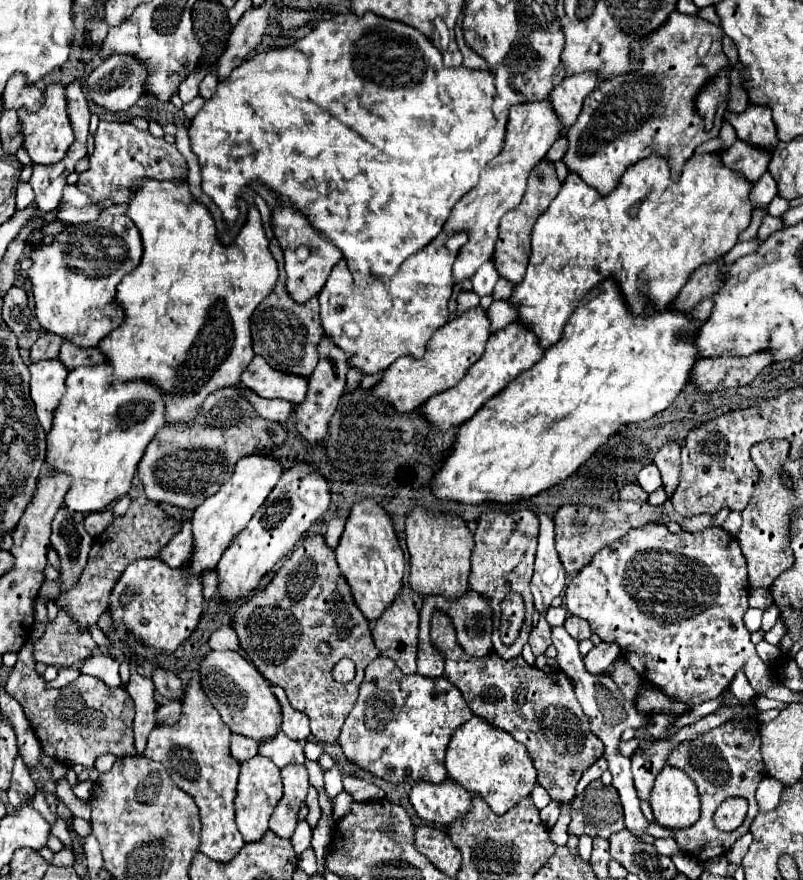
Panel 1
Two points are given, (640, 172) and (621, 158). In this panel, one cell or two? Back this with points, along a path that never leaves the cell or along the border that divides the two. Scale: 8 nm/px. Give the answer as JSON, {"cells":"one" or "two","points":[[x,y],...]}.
{"cells":"two","points":[[616,189],[620,180],[622,180],[623,173],[631,165],[648,159],[652,154],[663,157]]}

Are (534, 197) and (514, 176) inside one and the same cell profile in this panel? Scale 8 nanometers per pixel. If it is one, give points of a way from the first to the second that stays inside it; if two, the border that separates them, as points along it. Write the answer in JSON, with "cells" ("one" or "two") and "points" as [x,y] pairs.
{"cells":"two","points":[[492,260],[497,244],[500,220],[502,220],[505,213],[519,206],[525,194],[531,171],[537,163],[544,160]]}

